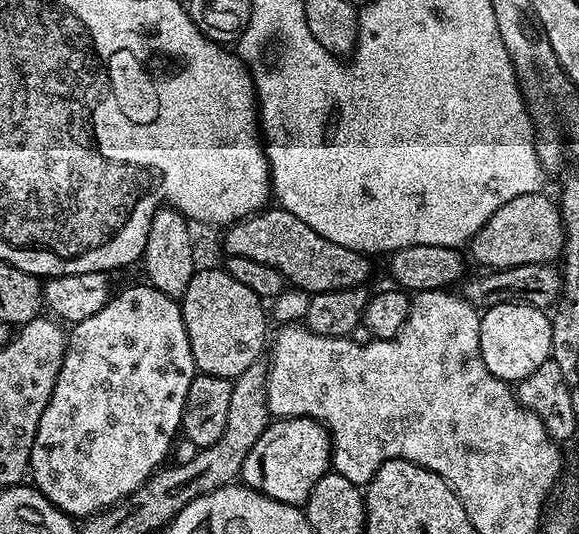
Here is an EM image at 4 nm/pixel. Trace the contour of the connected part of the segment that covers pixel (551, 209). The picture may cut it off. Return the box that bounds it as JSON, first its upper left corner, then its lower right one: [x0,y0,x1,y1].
[467,191,563,269]

